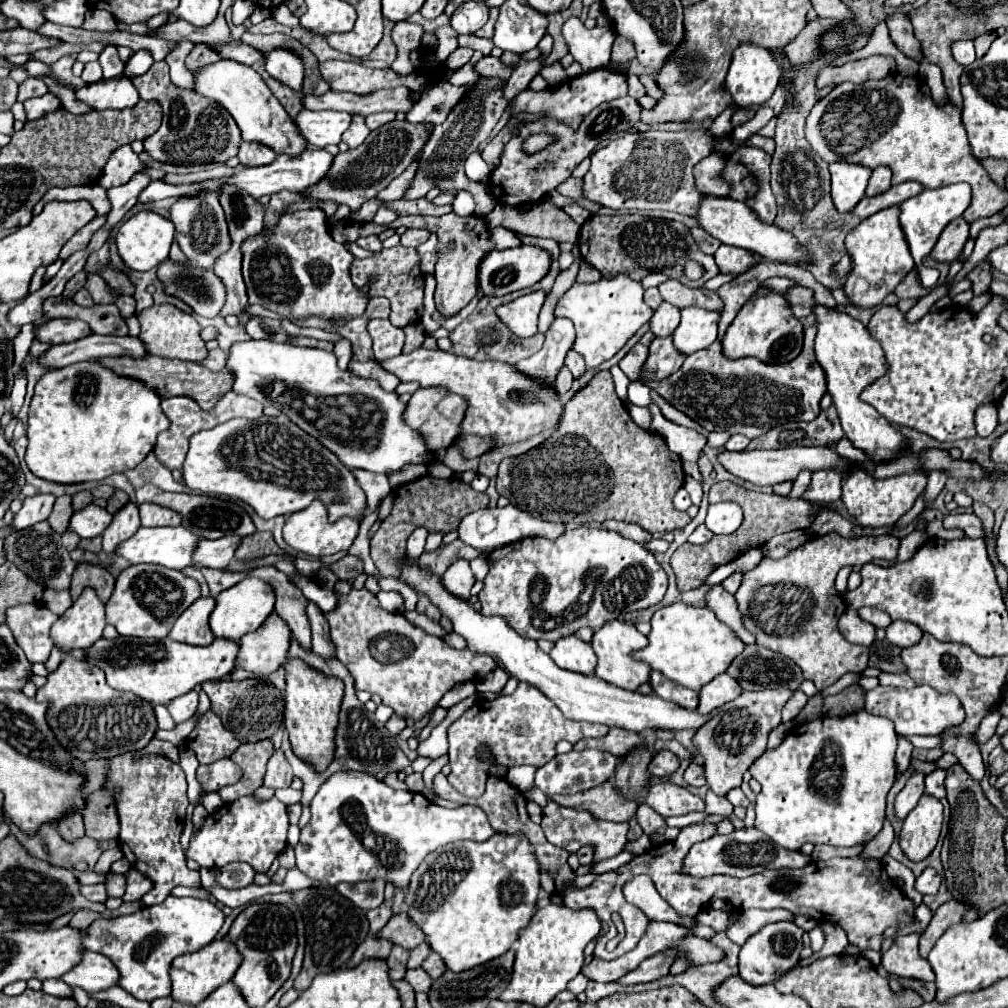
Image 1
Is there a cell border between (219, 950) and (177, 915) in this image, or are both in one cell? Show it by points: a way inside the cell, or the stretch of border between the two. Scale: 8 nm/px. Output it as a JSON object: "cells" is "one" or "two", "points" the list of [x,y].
{"cells":"two","points":[[170,996],[172,985],[169,969],[173,959],[184,954],[203,950],[205,945],[209,945],[209,943],[215,940]]}

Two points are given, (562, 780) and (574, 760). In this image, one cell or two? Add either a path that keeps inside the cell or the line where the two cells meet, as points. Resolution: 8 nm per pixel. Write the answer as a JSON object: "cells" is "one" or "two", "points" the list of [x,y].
{"cells":"one","points":[[567,768]]}

